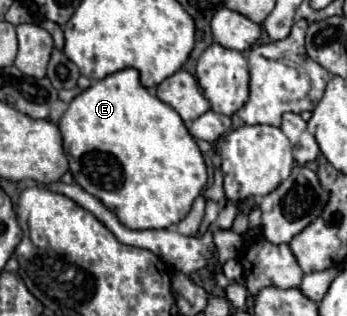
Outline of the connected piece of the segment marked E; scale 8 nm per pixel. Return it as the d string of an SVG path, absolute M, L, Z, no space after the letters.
M135 68L109 74L75 96L59 120L59 132L75 182L99 198L127 228L177 224L207 184L203 156L181 116L139 84Z

